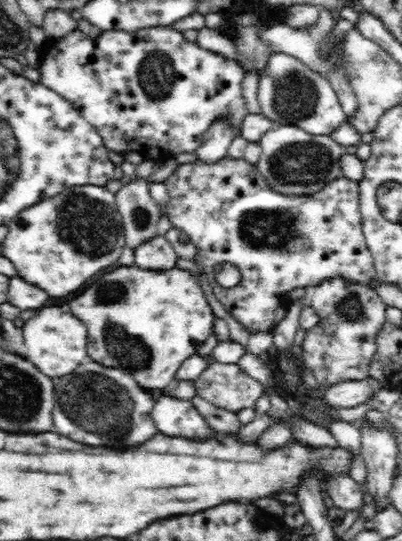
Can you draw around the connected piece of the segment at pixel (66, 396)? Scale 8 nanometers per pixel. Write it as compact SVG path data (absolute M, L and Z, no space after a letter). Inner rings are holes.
M87 360L72 373L60 377L54 389L58 399L58 403L54 405L56 433L62 433L74 441L122 449L140 445L159 432L150 413L158 398L164 395L163 392L142 388L125 370ZM94 421L100 421L102 425L96 425Z

